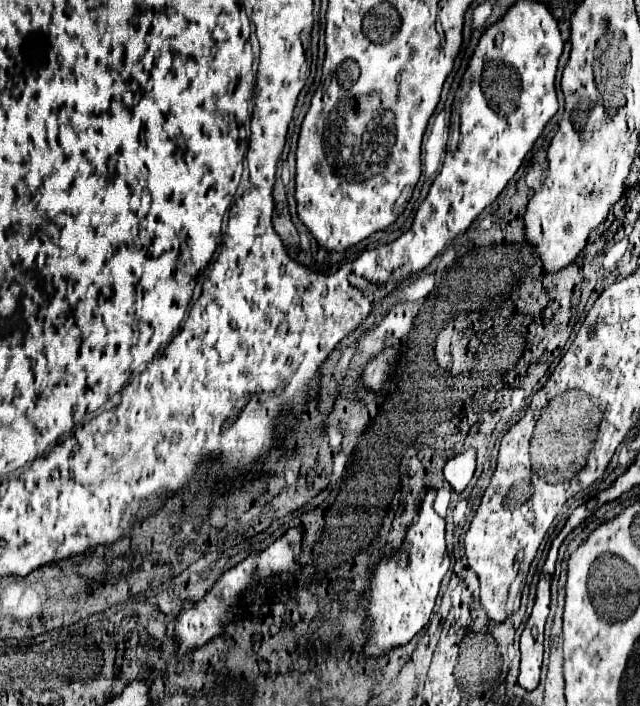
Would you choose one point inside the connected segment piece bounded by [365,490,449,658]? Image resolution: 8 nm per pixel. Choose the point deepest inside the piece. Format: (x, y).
(404, 587)

